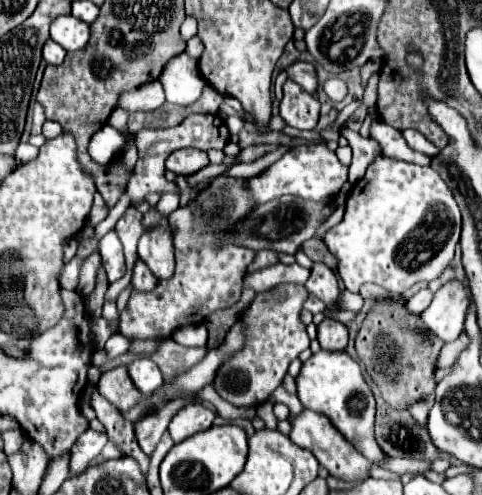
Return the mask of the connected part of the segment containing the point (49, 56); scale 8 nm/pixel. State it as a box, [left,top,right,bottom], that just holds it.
[43,40,65,64]

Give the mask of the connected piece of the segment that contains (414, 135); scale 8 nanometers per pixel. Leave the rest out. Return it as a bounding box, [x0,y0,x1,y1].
[402,130,441,156]

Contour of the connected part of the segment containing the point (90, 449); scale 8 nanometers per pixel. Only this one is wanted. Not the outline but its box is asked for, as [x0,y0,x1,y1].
[71,430,107,474]

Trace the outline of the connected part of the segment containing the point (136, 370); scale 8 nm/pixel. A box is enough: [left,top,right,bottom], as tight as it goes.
[129,360,163,394]

